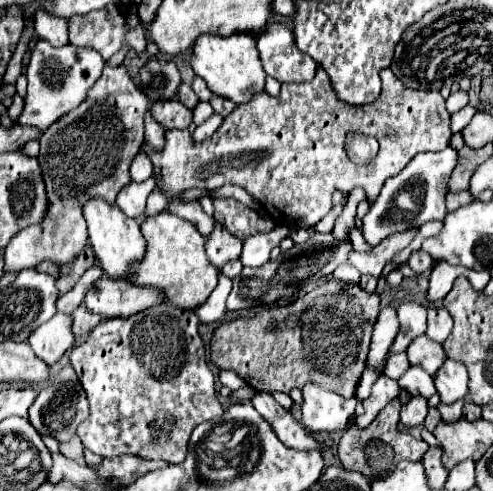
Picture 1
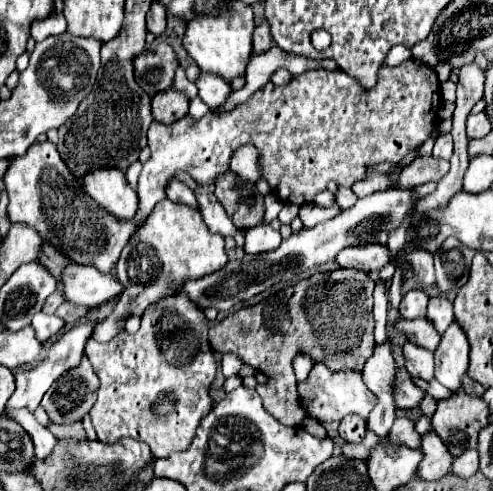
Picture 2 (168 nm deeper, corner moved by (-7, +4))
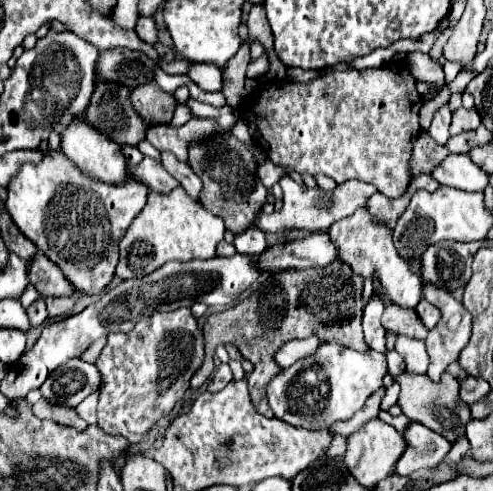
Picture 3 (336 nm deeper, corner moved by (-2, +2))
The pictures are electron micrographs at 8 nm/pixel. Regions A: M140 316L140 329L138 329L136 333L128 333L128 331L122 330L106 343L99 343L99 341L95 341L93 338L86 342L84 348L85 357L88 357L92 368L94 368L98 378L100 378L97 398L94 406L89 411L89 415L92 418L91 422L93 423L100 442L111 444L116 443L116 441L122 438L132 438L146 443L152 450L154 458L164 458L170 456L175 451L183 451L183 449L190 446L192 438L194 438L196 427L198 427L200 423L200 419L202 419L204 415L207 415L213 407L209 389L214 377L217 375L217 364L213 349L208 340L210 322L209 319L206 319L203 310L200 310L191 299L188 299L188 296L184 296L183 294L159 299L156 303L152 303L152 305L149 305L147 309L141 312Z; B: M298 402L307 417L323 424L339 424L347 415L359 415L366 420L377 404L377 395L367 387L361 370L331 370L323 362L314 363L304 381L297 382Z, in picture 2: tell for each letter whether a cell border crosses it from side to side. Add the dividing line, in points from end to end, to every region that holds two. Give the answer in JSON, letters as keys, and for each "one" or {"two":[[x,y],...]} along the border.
{"A":"one","B":"one"}

